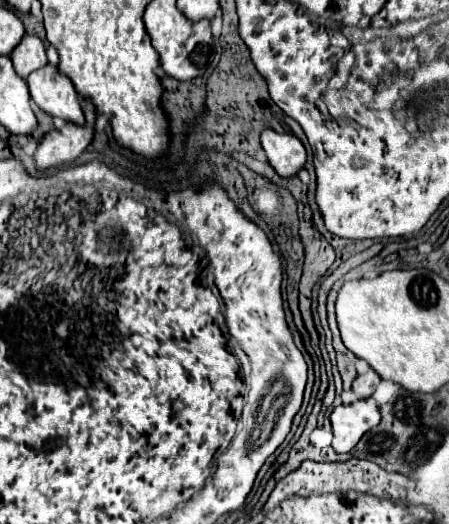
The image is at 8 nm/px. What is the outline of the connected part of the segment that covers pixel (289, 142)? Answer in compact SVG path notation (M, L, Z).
M274 129L262 131L262 149L268 155L270 165L282 177L294 177L306 165L306 149L302 141L292 133L276 133Z

